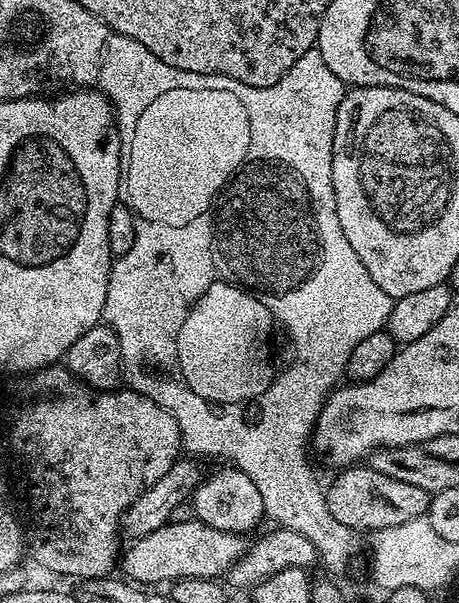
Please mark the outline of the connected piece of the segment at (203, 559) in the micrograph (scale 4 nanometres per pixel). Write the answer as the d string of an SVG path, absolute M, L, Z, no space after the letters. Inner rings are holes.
M198 520L190 521L172 521L167 525L158 527L158 531L150 531L150 535L135 538L135 541L129 551L123 554L122 569L124 565L123 576L127 580L141 587L160 587L163 581L175 583L181 581L183 577L210 577L220 579L227 574L230 566L234 564L243 555L246 542L245 538L239 533L227 533L218 531L206 523Z

